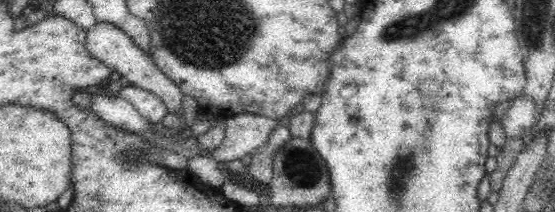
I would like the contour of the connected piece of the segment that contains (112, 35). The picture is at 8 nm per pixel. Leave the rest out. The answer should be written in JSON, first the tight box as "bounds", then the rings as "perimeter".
{"bounds":[85,22,182,114],"perimeter":[[[98,22],[91,28],[86,29],[85,46],[93,57],[107,65],[111,70],[119,72],[121,76],[129,80],[131,85],[148,90],[158,96],[167,105],[169,113],[178,114],[178,111],[181,110],[182,92],[170,78],[167,78],[157,68],[155,61],[133,43],[133,39],[125,31],[114,24]]]}

